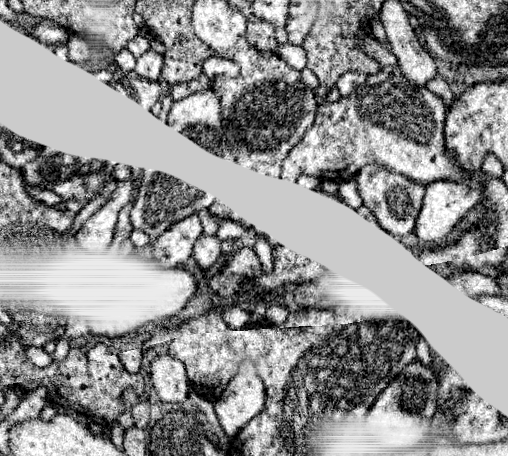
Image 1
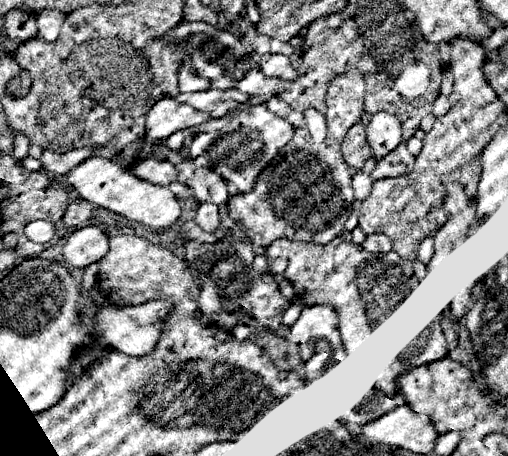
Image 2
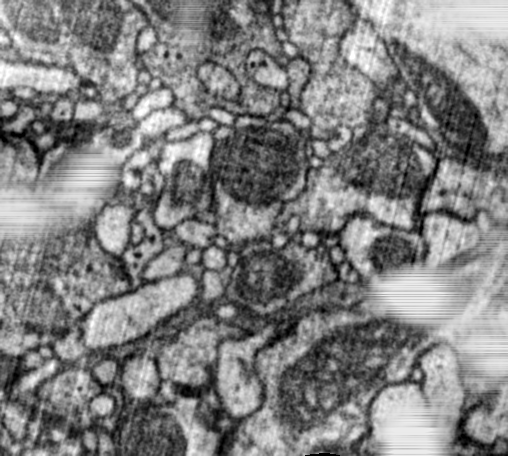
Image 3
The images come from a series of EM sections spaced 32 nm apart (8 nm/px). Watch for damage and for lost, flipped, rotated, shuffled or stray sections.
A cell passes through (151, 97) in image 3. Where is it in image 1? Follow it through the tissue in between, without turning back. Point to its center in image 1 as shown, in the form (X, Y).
(149, 66)

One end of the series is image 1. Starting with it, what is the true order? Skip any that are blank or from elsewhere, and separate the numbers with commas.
1, 2, 3

